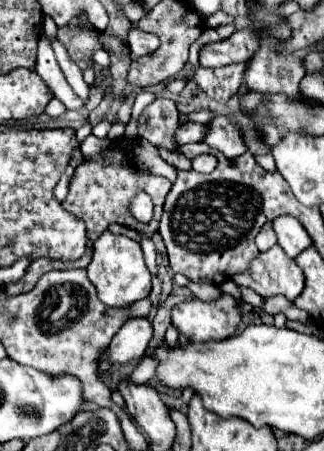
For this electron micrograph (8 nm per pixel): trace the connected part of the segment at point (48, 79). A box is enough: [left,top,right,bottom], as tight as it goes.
[35,16,83,110]

